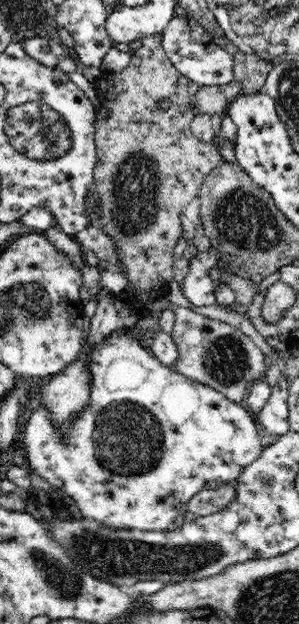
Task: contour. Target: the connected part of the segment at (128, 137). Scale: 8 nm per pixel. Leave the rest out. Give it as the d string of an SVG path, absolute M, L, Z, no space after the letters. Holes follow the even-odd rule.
M161 33L142 39L140 48L131 54L128 68L118 74L102 69L93 82L98 98L108 111L108 116L96 127L95 134L97 161L93 170L94 189L101 205L98 226L115 242L119 264L124 269L122 274L133 286L133 292L128 295L131 308L145 314L129 328L129 332L145 348L152 342L152 336L161 330L158 316L148 318L146 315L151 303L163 295L168 282L175 277L173 248L183 235L180 216L192 199L199 196L205 176L224 161L213 143L201 142L192 135L192 119L198 116L193 114L191 105L199 85L176 70L165 54L161 40ZM165 98L170 100L171 105L168 109L159 109L158 101Z

